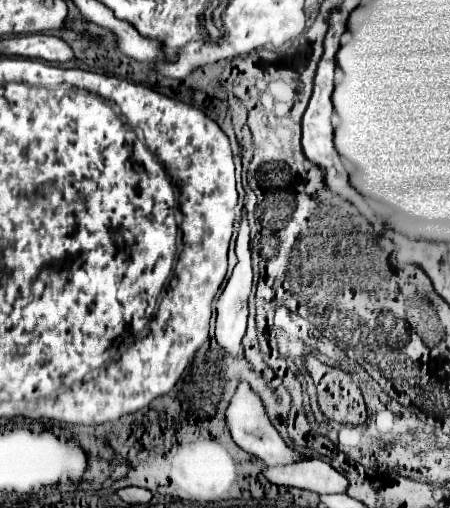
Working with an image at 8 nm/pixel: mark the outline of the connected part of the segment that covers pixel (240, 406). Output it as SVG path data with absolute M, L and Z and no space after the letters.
M240 382L238 386L238 392L234 394L234 398L230 400L230 406L226 410L226 418L228 418L228 426L230 426L230 434L234 438L234 442L246 450L248 454L260 458L266 466L284 466L284 464L296 464L300 460L308 460L310 456L298 452L298 450L292 450L284 440L282 436L274 430L274 426L270 424L266 412L264 412L264 406L260 402L260 398L250 390L250 386L246 382Z

